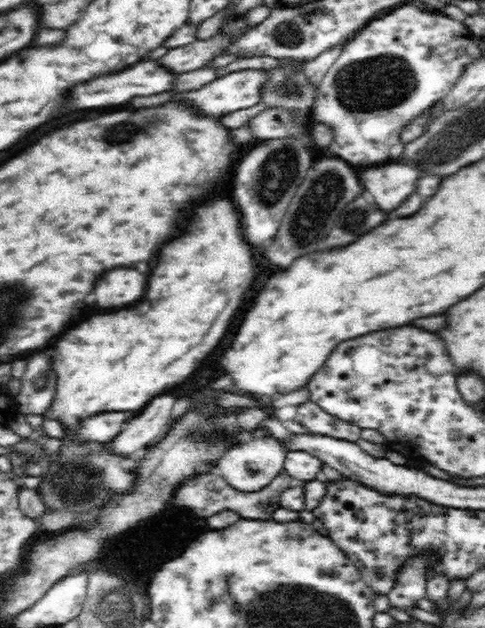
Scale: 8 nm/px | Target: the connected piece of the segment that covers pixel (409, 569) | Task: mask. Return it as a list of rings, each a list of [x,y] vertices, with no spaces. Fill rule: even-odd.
[[[408,557],[402,567],[396,571],[396,585],[387,593],[390,605],[396,609],[416,609],[418,601],[427,597],[426,595],[426,567],[432,563],[432,557]]]

